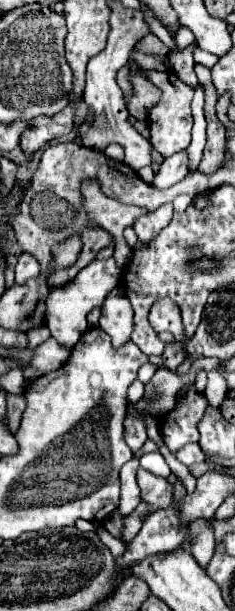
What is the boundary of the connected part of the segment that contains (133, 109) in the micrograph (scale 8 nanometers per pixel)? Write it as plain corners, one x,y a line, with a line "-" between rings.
131,72
131,82
133,82
133,90
135,92
133,92
131,102
127,104
127,110
137,120
145,120
147,112
153,108
153,104
157,104
161,92
153,84
149,84
149,80
143,78
141,74

